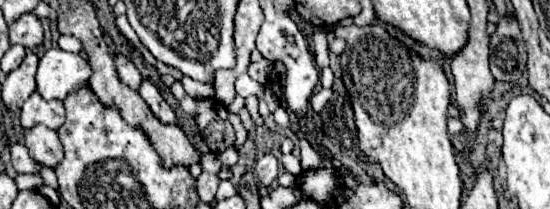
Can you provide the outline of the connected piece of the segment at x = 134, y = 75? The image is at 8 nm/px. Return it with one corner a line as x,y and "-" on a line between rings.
117,54
117,72
119,72
119,78
129,86
129,88
139,88
141,84
141,74
139,70
135,68
135,64
131,60
127,60
123,54

